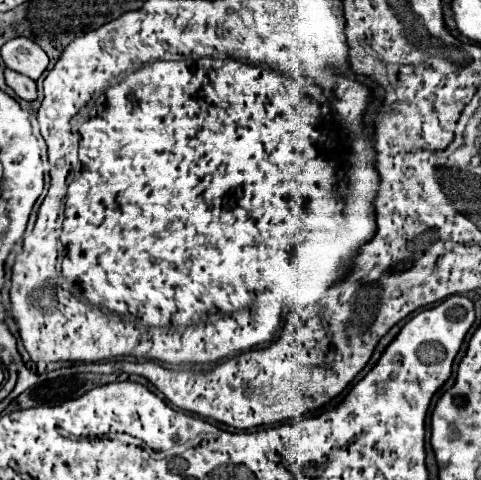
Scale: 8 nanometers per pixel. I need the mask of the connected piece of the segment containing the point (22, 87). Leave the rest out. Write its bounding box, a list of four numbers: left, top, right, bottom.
[4,70,38,102]

